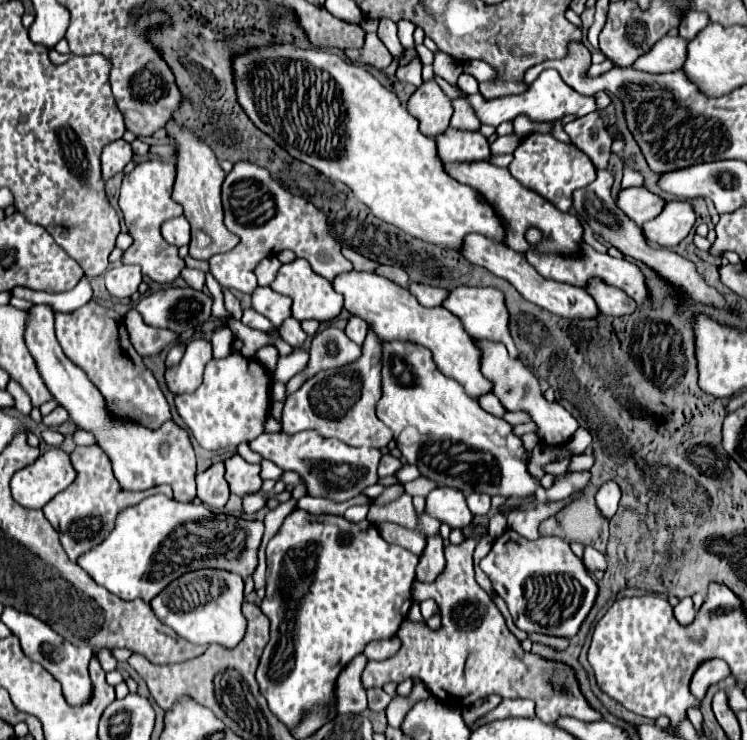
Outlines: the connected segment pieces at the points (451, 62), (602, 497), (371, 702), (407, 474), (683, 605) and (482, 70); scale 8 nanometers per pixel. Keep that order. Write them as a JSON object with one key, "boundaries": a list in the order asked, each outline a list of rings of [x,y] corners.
{"boundaries":[[[[436,52],[436,58],[434,58],[434,74],[440,76],[442,80],[446,80],[448,84],[456,86],[456,80],[462,74],[462,64],[456,62],[454,58],[450,58],[444,52]]],[[[610,480],[610,482],[604,482],[602,488],[598,490],[596,494],[596,504],[600,508],[600,512],[606,516],[606,518],[612,518],[616,508],[618,508],[618,502],[620,502],[620,486]]],[[[370,688],[368,690],[368,708],[370,710],[382,710],[390,704],[390,696],[382,688]]],[[[403,463],[403,467],[395,473],[396,478],[405,484],[421,476],[417,466]]],[[[682,598],[678,602],[678,606],[674,608],[674,616],[676,620],[686,626],[686,624],[692,624],[692,620],[696,618],[696,610],[694,610],[694,604],[692,604],[692,598]]],[[[470,60],[464,64],[464,72],[472,74],[478,82],[486,82],[486,80],[492,80],[496,76],[496,72],[492,70],[490,64],[482,62],[482,60]]]]}

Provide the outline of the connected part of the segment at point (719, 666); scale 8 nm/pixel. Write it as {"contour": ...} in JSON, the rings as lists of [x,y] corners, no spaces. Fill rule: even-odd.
{"contour":[[[704,660],[690,682],[690,692],[696,696],[696,700],[702,700],[708,686],[714,682],[720,682],[730,674],[730,666],[724,660]]]}

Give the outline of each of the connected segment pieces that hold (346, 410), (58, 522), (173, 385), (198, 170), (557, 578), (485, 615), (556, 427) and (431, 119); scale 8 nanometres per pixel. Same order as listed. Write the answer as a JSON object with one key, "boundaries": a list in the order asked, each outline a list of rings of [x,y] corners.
{"boundaries":[[[[368,332],[362,346],[362,356],[346,368],[322,370],[308,378],[300,390],[296,390],[284,402],[282,432],[296,434],[302,430],[316,430],[322,438],[338,438],[348,446],[384,448],[392,440],[392,430],[378,420],[376,402],[382,396],[380,390],[380,340],[374,332]]],[[[100,446],[76,448],[70,454],[70,458],[72,458],[72,464],[74,464],[78,476],[76,476],[76,480],[66,490],[56,494],[44,506],[44,516],[60,532],[60,544],[64,546],[64,550],[66,550],[66,554],[68,554],[68,558],[72,562],[76,562],[78,556],[88,552],[92,546],[100,544],[112,532],[116,514],[120,510],[124,510],[128,506],[136,506],[144,498],[148,498],[152,494],[172,496],[172,490],[166,484],[150,488],[146,492],[128,492],[128,490],[124,490],[120,486],[120,482],[114,478],[110,458],[106,456],[106,452]]],[[[192,340],[188,342],[186,354],[178,366],[170,366],[164,372],[166,386],[172,394],[194,392],[202,382],[202,370],[212,358],[212,346],[208,340]]],[[[174,118],[166,122],[164,128],[176,146],[176,182],[174,182],[172,198],[184,208],[184,216],[190,222],[192,230],[202,230],[212,238],[210,246],[206,248],[190,246],[190,256],[196,260],[210,260],[214,254],[228,252],[238,244],[238,236],[234,236],[222,222],[224,214],[222,214],[222,202],[220,202],[220,192],[222,192],[220,188],[226,174],[220,168],[212,148],[194,130],[180,126]]],[[[508,528],[496,538],[480,568],[492,580],[498,596],[504,598],[514,624],[524,632],[560,638],[576,636],[598,594],[598,586],[586,572],[582,560],[560,538],[538,538],[532,542]]],[[[466,538],[460,546],[446,546],[446,568],[432,584],[414,582],[414,600],[428,600],[416,596],[430,596],[440,606],[442,626],[430,630],[422,622],[406,622],[404,640],[400,650],[382,662],[368,660],[362,682],[404,682],[406,678],[420,678],[426,688],[440,702],[454,708],[470,706],[482,696],[494,692],[504,698],[530,698],[538,706],[538,718],[552,724],[556,716],[572,716],[584,722],[600,720],[602,716],[592,710],[578,690],[578,682],[570,666],[544,660],[536,654],[524,654],[520,642],[506,628],[504,616],[492,602],[492,598],[474,580],[472,554],[476,548],[474,538]]],[[[478,340],[476,344],[478,344],[478,350],[482,352],[480,370],[492,382],[492,394],[498,396],[502,406],[508,412],[526,412],[532,418],[532,422],[536,424],[536,436],[540,438],[540,442],[544,446],[562,446],[562,444],[566,444],[578,428],[578,422],[574,420],[574,416],[564,406],[560,406],[558,402],[548,402],[542,396],[538,378],[518,358],[510,358],[504,344],[482,342],[482,340]]],[[[436,80],[422,82],[420,88],[408,98],[410,114],[420,122],[420,132],[434,138],[450,126],[452,104],[444,90],[434,84]]]]}

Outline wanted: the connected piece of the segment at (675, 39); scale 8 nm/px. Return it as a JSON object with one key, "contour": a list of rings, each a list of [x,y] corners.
{"contour":[[[664,36],[654,48],[646,54],[640,56],[634,62],[634,68],[646,70],[650,74],[662,74],[662,72],[674,72],[682,68],[686,54],[688,54],[688,42],[682,36]]]}

